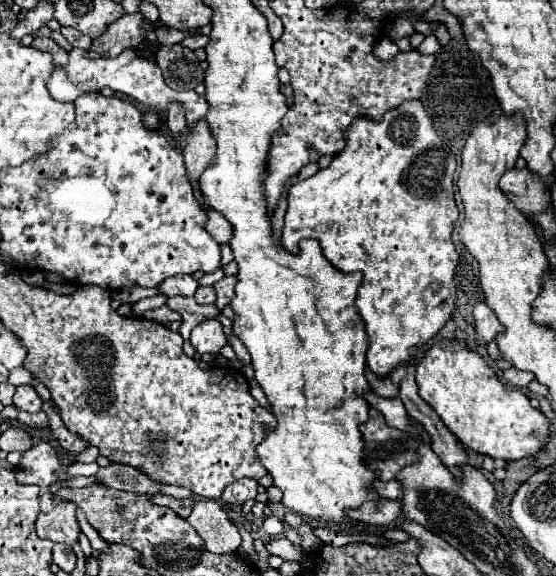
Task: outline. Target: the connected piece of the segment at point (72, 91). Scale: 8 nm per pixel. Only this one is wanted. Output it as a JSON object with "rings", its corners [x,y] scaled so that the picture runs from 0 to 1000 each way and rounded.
{"rings":[[[128,85],[124,89],[124,109],[117,116],[106,116],[92,127],[92,137],[85,141],[85,158],[99,175],[113,175],[113,179],[131,179],[138,168],[153,165],[153,161],[167,161],[167,158],[182,158],[182,155],[203,155],[203,158],[218,158],[228,161],[236,168],[243,168],[250,179],[297,193],[308,175],[318,175],[329,182],[329,189],[336,193],[336,210],[351,214],[354,207],[369,203],[372,193],[372,175],[369,168],[354,165],[351,158],[311,158],[297,148],[293,130],[286,127],[286,113],[275,102],[261,102],[254,99],[243,85],[228,85],[210,99],[185,99],[185,102],[156,102],[156,89],[153,85]]]}

